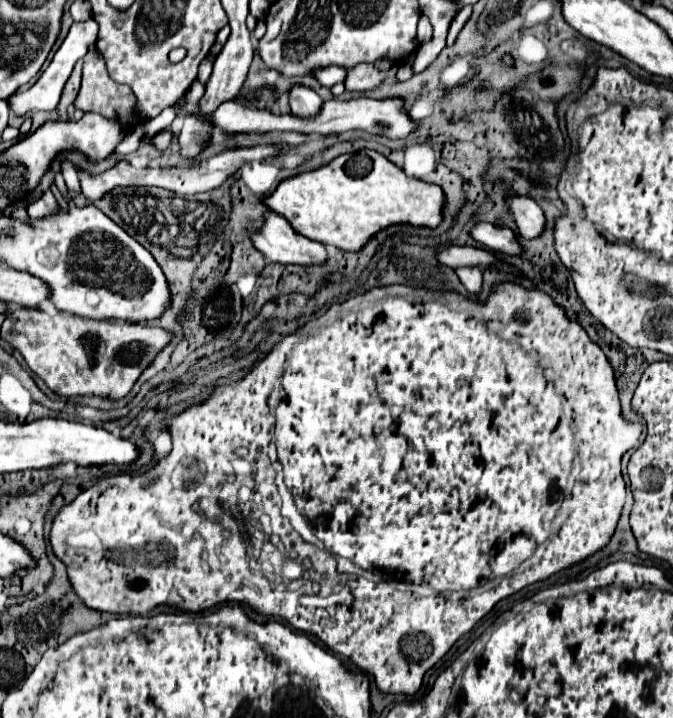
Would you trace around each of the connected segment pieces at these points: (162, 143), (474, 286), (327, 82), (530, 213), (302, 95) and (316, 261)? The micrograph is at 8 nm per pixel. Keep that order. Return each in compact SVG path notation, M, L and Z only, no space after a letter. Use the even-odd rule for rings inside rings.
M164 129L164 131L160 131L160 133L152 135L152 137L146 137L144 143L150 143L150 145L154 145L160 153L164 153L164 151L170 147L172 139L174 139L174 131L172 131L172 129Z
M456 269L456 273L472 297L478 297L482 293L482 271L480 269Z
M324 67L324 71L320 71L320 75L316 75L316 79L320 81L320 85L332 87L336 83L344 83L346 71L340 67Z
M512 197L508 201L508 207L516 219L518 233L524 239L538 239L542 235L546 225L546 215L544 211L540 211L538 203L524 197Z
M294 85L292 91L290 91L290 109L292 109L292 115L296 117L316 117L322 109L322 99L310 89L310 87L304 87L304 85Z
M266 213L266 223L258 233L252 233L252 243L264 253L270 263L282 265L324 265L328 251L322 243L300 235L278 213Z

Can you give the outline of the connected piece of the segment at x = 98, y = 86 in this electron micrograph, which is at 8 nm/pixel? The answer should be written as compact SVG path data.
M92 51L92 53L86 53L84 55L84 71L82 71L82 87L80 87L80 93L74 101L74 107L76 109L82 109L84 113L92 111L92 113L98 113L102 117L108 117L112 121L116 121L122 131L132 131L134 127L142 125L142 117L140 117L140 111L138 111L138 103L136 103L136 95L132 93L132 89L128 85L120 85L120 83L114 83L108 75L106 75L106 65L104 65L104 59L98 51Z

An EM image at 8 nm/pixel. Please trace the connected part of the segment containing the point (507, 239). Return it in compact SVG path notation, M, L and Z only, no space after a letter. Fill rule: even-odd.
M478 223L472 229L472 237L492 251L500 251L504 255L516 255L516 257L524 255L522 245L518 245L520 241L516 233L508 227L496 227L492 223Z

